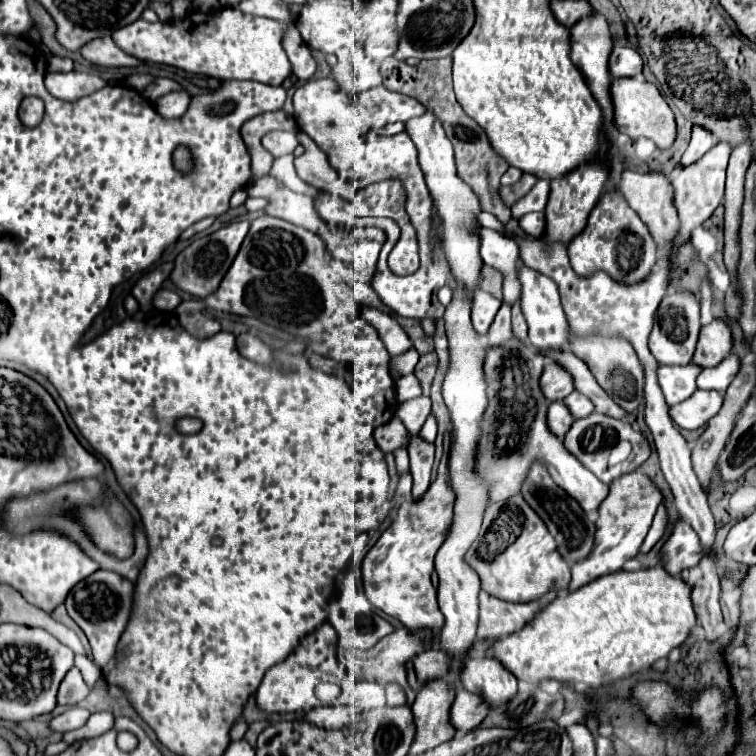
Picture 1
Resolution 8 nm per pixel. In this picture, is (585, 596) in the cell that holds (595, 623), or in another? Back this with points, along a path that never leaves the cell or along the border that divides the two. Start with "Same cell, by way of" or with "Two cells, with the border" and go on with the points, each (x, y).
Same cell, by way of (586, 610)

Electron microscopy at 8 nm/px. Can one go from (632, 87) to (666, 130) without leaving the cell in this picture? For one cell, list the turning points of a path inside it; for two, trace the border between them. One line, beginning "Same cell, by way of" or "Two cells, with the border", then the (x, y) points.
Same cell, by way of (650, 107)

